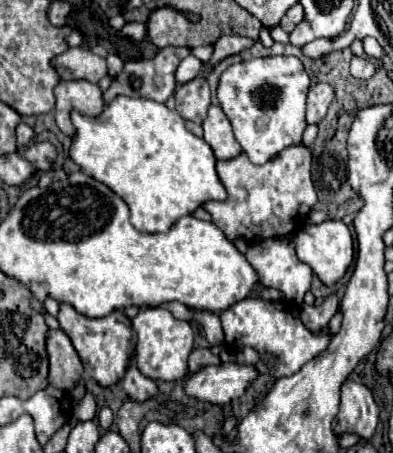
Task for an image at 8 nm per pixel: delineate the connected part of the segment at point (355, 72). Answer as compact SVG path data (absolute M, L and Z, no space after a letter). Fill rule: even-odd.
M354 56L352 58L352 66L350 66L350 74L354 78L362 78L362 80L368 80L372 78L376 72L374 64L368 60L368 58L360 58L360 56Z

